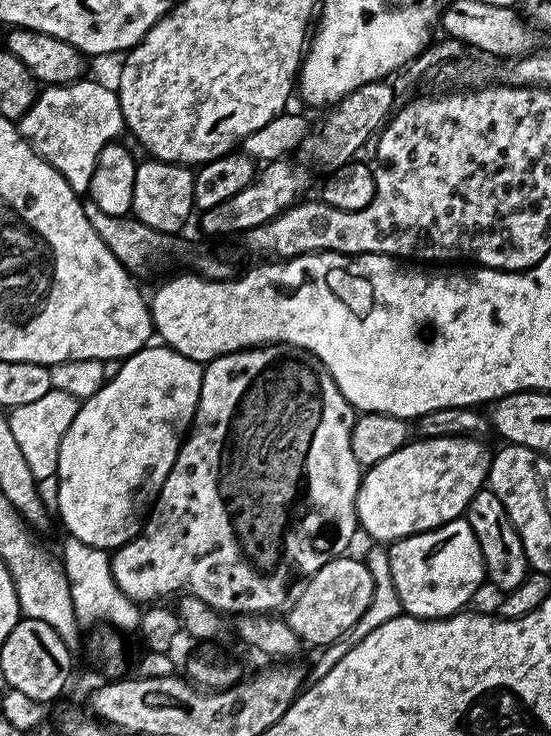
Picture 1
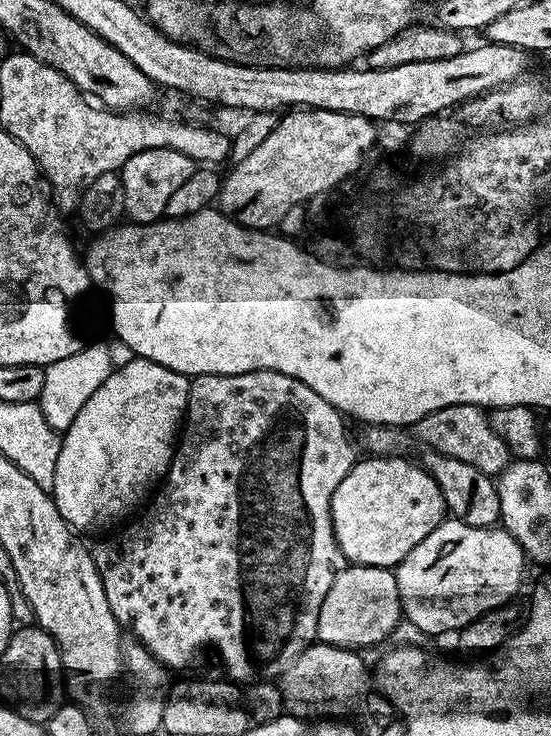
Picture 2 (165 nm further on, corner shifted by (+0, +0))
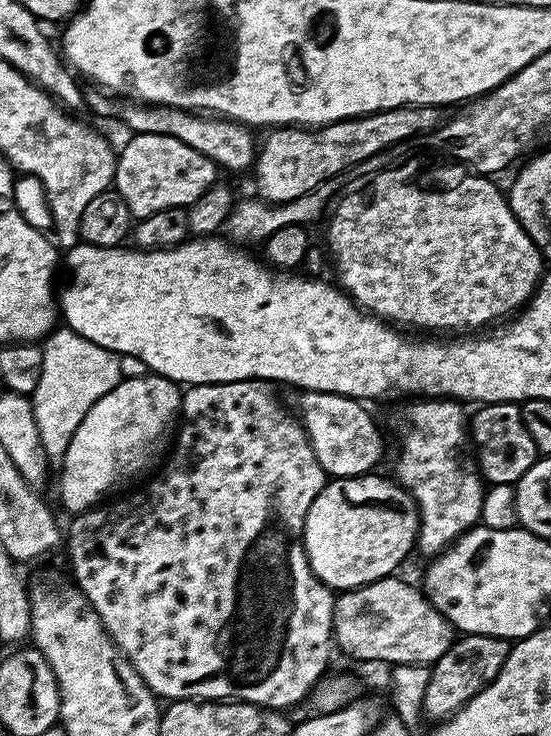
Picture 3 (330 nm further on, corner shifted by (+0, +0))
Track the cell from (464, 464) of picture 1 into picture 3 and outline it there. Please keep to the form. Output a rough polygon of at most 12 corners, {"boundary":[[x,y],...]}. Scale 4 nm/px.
{"boundary":[[329,479],[304,549],[327,588],[393,575],[420,511],[395,479]]}

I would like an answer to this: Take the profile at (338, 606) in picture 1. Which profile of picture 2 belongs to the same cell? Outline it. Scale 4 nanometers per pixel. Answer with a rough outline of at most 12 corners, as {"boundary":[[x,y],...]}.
{"boundary":[[341,568],[322,598],[321,644],[383,645],[402,609],[395,571]]}

